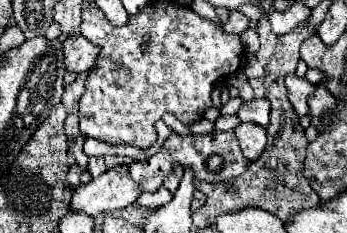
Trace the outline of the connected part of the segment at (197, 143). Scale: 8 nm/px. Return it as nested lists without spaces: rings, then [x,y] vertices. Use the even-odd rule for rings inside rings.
[[[212,131],[208,135],[186,135],[186,137],[178,137],[178,135],[170,135],[164,143],[162,149],[148,159],[142,161],[134,161],[128,171],[132,175],[132,179],[136,179],[136,183],[142,185],[144,191],[156,191],[164,177],[172,171],[172,167],[190,167],[194,173],[194,179],[200,181],[208,181],[208,183],[216,183],[216,181],[228,181],[234,177],[240,177],[246,171],[246,159],[240,151],[238,139],[234,135],[234,131]]]

